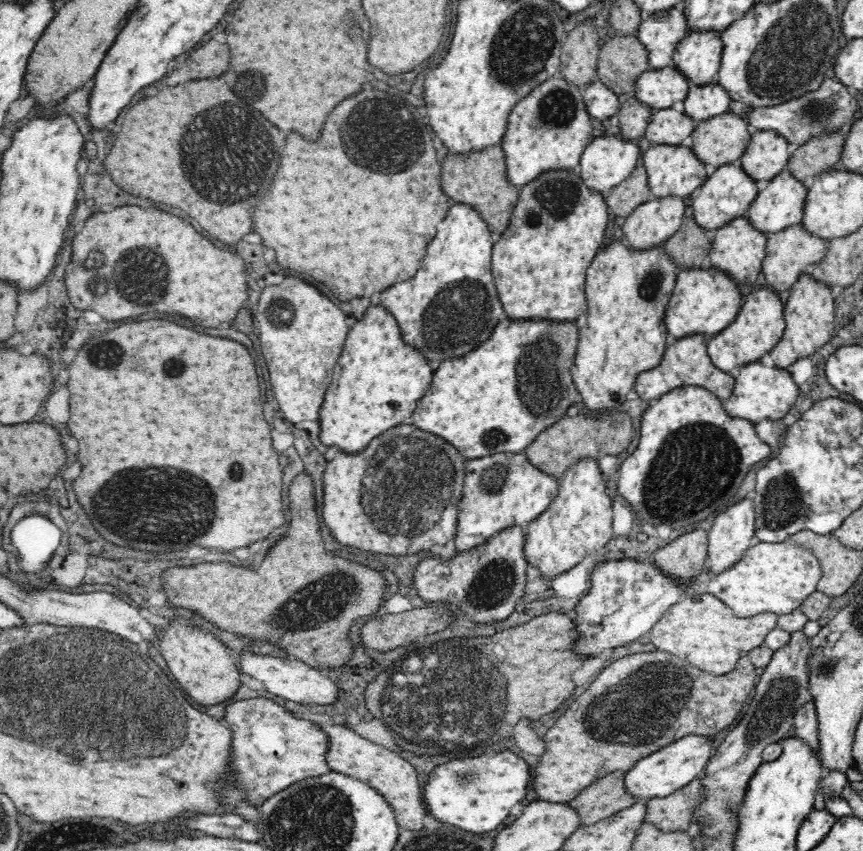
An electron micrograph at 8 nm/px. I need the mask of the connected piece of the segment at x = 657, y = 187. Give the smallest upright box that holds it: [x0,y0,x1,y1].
[642,140,708,198]

